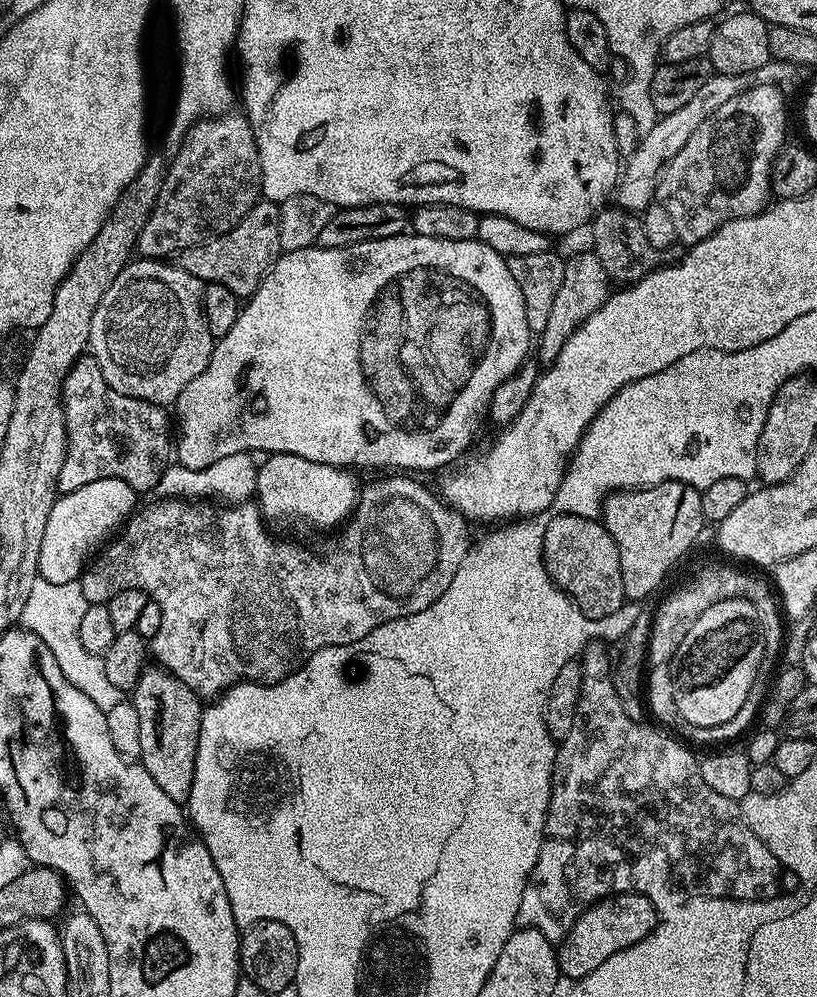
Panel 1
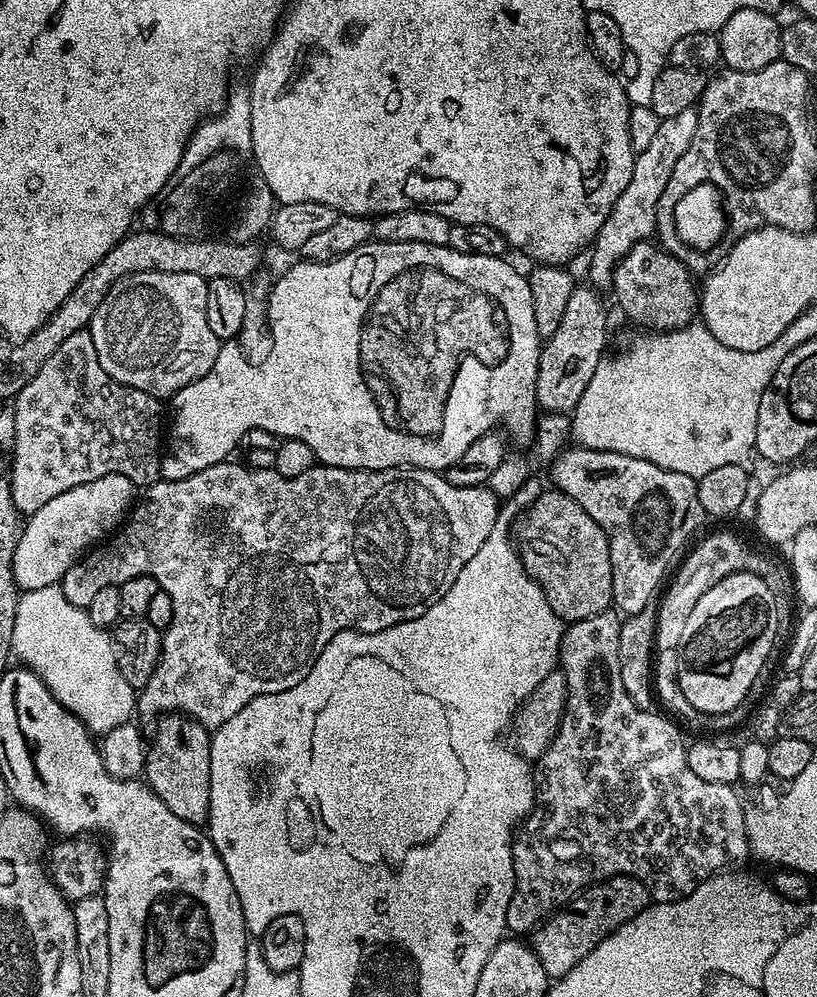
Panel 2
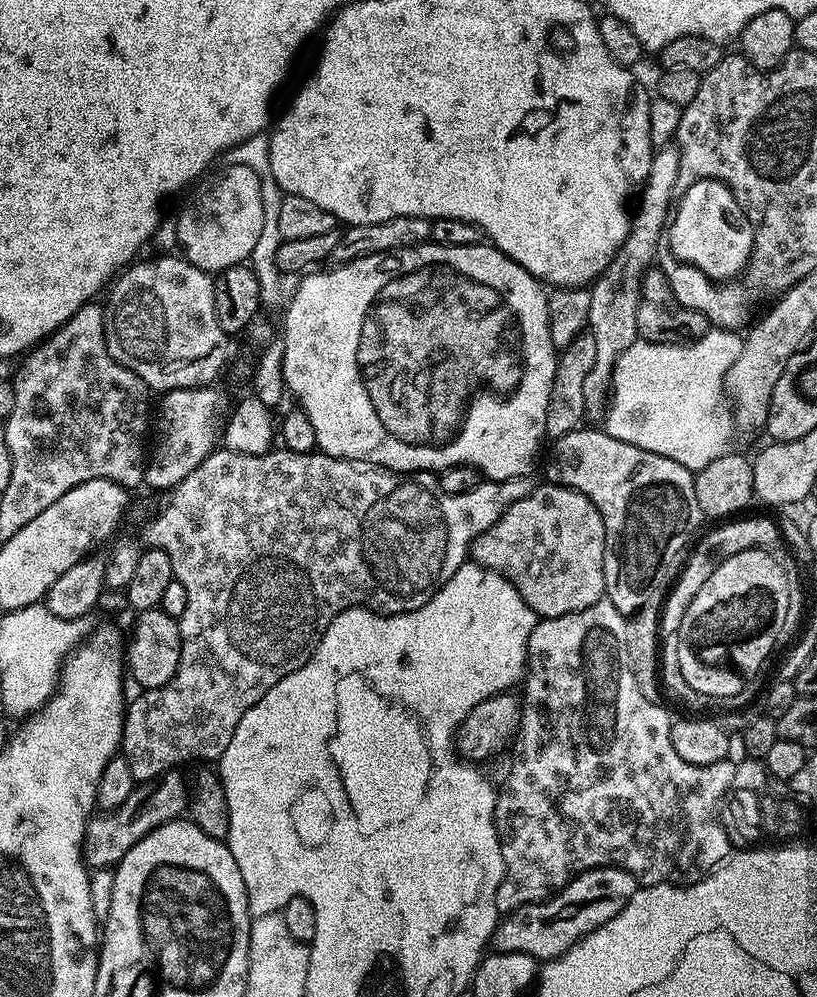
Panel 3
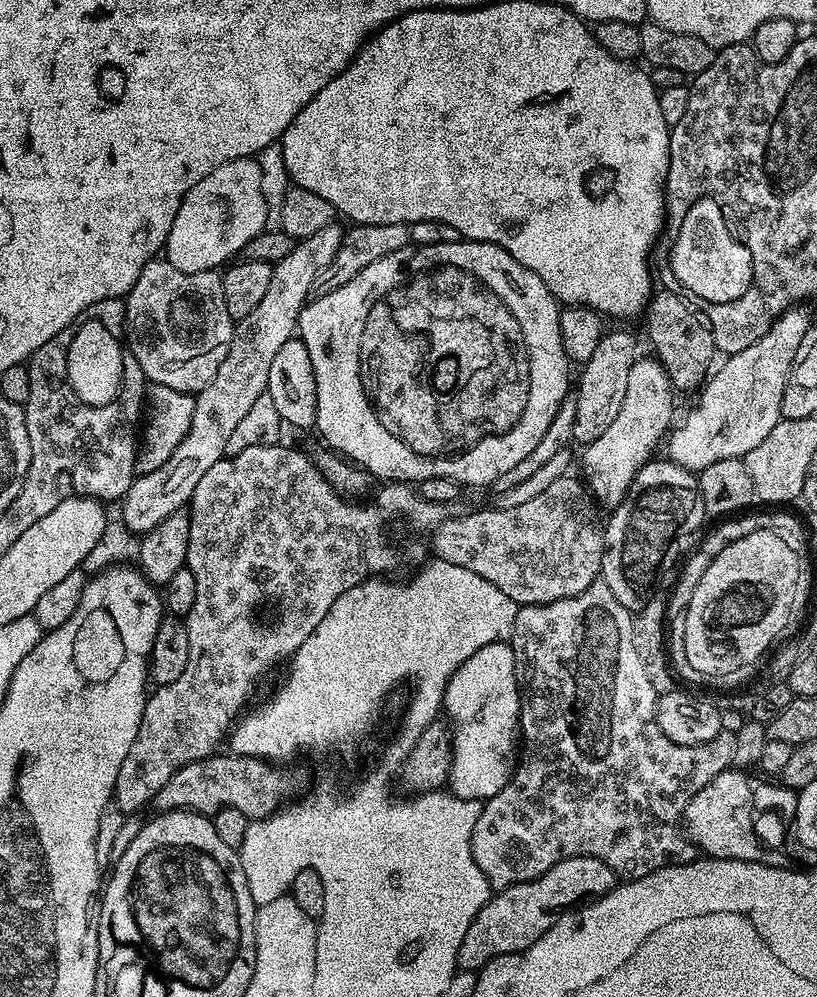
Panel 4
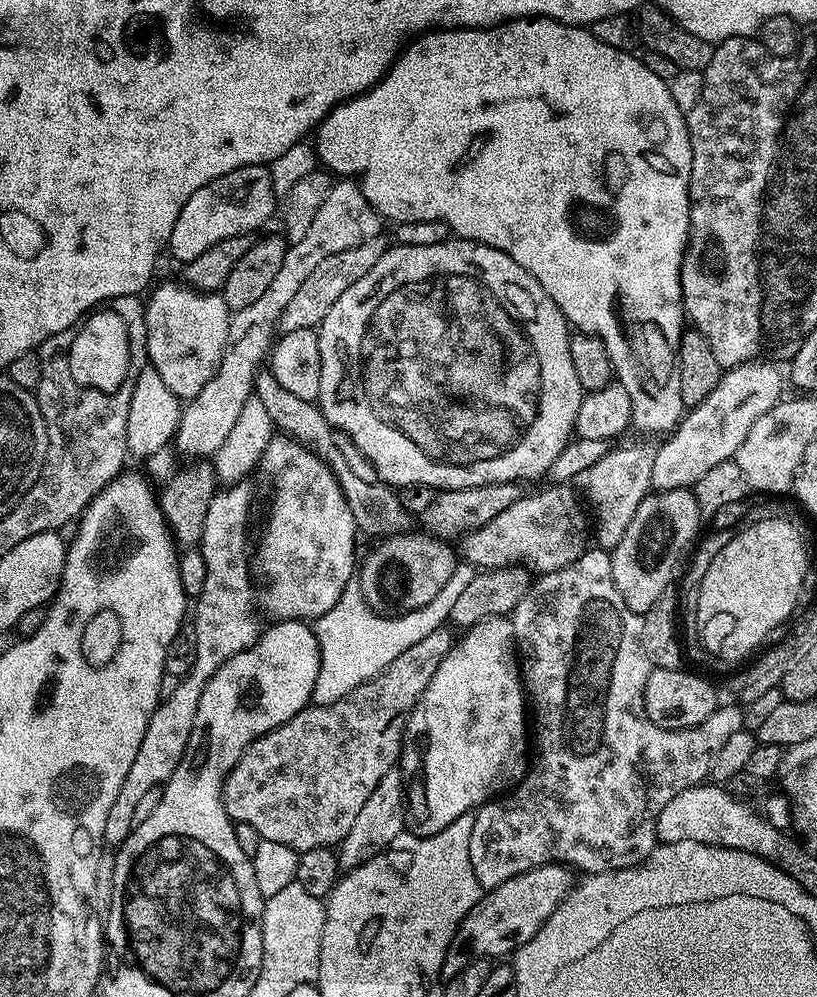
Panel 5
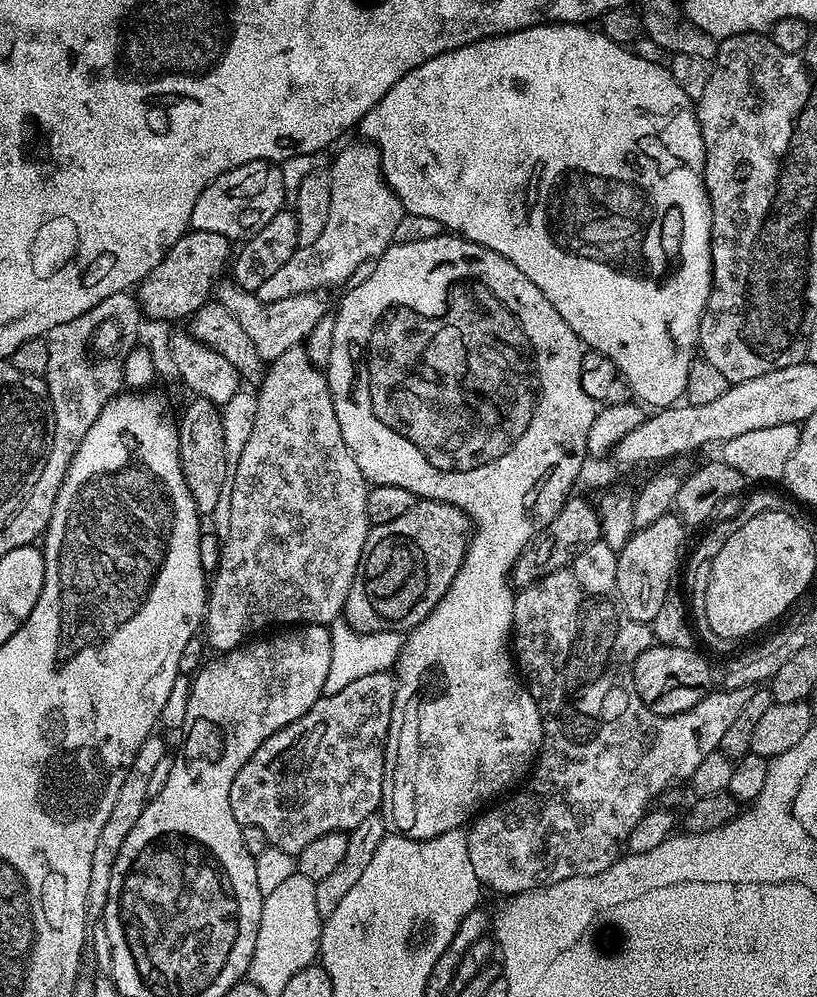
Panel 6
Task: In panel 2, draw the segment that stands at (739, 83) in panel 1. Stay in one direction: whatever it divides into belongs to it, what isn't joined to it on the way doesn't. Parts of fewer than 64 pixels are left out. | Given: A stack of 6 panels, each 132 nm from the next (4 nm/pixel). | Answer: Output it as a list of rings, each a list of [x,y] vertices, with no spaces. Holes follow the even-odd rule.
[[[687,108],[670,118],[660,121],[655,138],[646,146],[646,150],[636,153],[634,170],[630,174],[630,183],[622,194],[618,194],[618,202],[614,202],[614,210],[602,222],[602,230],[596,232],[591,245],[592,257],[588,260],[587,283],[597,290],[608,290],[612,287],[612,275],[627,252],[638,242],[648,240],[656,230],[658,202],[662,198],[662,190],[666,190],[666,182],[670,182],[670,174],[674,174],[674,166],[678,166],[678,158],[690,150],[690,142],[694,142],[694,134],[698,130],[698,111]]]

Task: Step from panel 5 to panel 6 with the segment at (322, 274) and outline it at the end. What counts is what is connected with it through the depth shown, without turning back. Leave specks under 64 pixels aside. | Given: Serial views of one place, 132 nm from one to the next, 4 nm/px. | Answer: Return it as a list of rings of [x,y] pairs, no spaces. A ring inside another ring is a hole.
[[[224,282],[219,285],[218,299],[221,304],[238,318],[242,330],[246,330],[246,338],[254,342],[258,354],[266,362],[277,360],[286,350],[301,347],[307,341],[310,330],[325,316],[325,309],[312,308],[307,312],[304,308],[291,308],[288,302],[263,304],[253,293],[243,292],[235,283]]]

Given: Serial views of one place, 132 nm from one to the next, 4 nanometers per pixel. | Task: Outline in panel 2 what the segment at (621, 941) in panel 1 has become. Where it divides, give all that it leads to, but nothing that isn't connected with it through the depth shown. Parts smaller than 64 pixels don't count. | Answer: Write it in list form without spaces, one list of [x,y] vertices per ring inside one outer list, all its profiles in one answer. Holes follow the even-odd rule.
[[[615,876],[601,884],[593,884],[535,929],[530,936],[530,947],[538,954],[538,962],[542,962],[542,970],[546,970],[549,981],[561,980],[590,954],[590,950],[594,950],[594,946],[598,946],[598,942],[602,942],[602,938],[630,922],[630,918],[637,916],[649,903],[648,888],[632,876]]]

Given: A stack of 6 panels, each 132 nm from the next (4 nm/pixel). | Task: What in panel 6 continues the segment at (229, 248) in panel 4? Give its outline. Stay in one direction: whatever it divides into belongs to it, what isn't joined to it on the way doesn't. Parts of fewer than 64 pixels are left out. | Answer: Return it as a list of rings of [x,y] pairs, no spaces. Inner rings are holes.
[[[255,160],[246,162],[226,174],[222,174],[214,182],[208,184],[208,191],[198,194],[198,202],[194,202],[194,214],[191,227],[198,232],[222,234],[233,242],[243,242],[249,236],[258,234],[274,214],[285,207],[284,169],[279,163],[271,160]]]

